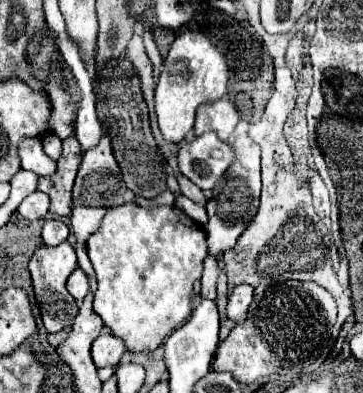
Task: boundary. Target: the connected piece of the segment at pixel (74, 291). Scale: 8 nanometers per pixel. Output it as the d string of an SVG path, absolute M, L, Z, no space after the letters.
M75 269L67 279L67 291L75 297L75 301L83 301L83 297L89 293L89 283L81 269Z

